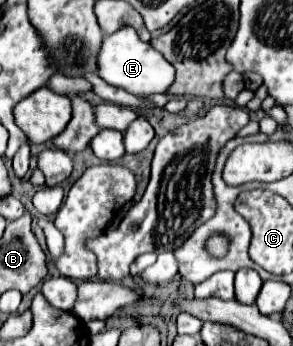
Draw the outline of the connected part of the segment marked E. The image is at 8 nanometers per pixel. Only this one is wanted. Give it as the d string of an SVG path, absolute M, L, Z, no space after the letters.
M122 27L112 35L104 35L100 55L96 55L96 73L112 87L126 89L134 95L164 93L174 81L174 67L150 43L138 39L132 27Z

